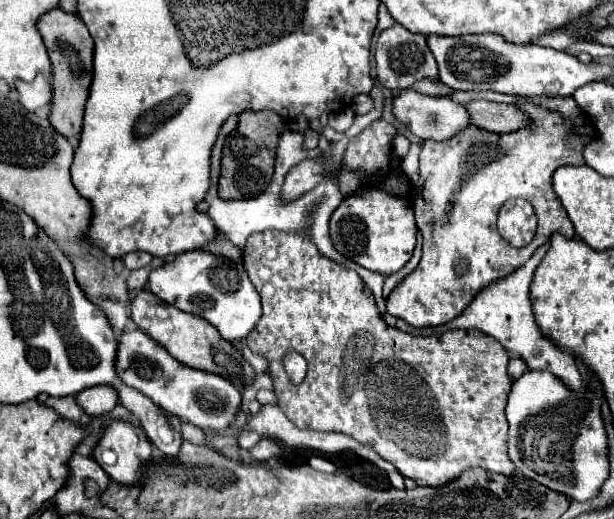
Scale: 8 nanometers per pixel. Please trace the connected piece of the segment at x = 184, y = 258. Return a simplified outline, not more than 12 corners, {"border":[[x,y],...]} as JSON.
{"border":[[203,249],[149,275],[161,301],[209,321],[229,343],[261,319],[257,289]]}

